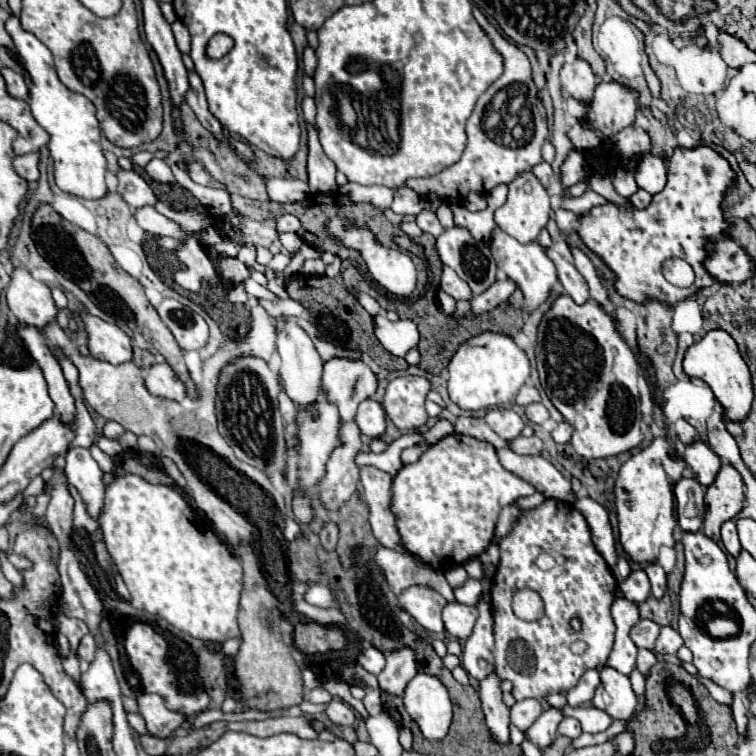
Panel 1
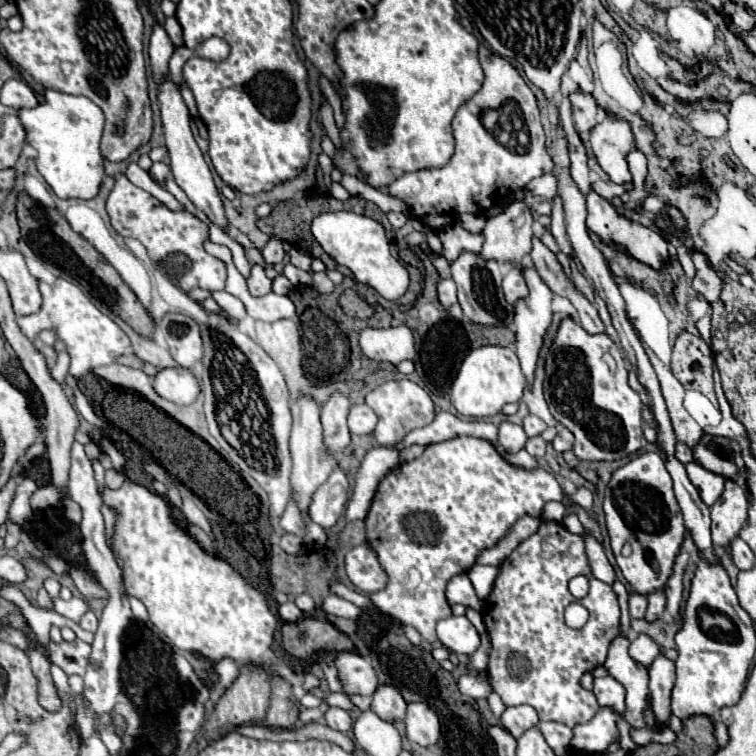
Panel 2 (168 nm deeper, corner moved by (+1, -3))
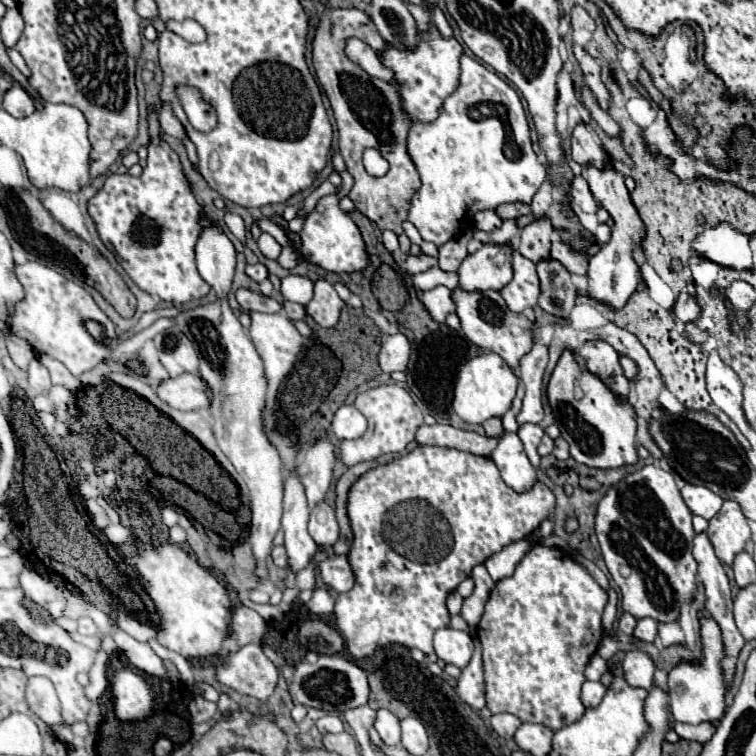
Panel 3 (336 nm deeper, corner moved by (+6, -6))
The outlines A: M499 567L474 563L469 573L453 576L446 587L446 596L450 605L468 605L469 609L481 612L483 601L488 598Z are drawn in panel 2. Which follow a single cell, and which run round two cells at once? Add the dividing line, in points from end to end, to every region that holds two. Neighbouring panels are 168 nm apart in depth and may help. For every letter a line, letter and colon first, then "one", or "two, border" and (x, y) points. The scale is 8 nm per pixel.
A: two, border (468, 574), (468, 579), (475, 594), (482, 601)

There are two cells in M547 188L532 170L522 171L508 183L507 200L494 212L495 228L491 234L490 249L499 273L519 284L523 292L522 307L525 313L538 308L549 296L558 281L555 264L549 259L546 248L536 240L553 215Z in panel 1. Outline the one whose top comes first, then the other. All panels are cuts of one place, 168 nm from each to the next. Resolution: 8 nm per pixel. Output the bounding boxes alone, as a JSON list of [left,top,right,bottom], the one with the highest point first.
[[494,170,553,244],[489,226,558,313]]

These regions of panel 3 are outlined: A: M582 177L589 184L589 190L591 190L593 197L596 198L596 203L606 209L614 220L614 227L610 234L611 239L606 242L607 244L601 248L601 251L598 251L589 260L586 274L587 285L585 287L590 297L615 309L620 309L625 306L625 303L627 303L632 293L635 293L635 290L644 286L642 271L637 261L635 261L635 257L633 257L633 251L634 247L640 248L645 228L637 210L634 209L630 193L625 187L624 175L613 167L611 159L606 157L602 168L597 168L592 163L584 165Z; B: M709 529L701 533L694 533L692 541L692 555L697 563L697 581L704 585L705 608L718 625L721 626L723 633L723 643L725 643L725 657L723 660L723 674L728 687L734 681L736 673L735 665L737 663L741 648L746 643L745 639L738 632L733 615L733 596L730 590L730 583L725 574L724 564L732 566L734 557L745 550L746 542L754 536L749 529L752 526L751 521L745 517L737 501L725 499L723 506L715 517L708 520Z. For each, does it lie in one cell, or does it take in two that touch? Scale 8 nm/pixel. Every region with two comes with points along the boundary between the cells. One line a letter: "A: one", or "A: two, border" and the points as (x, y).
A: one
B: two, border (706, 532), (706, 536), (712, 544), (716, 556), (723, 564)

